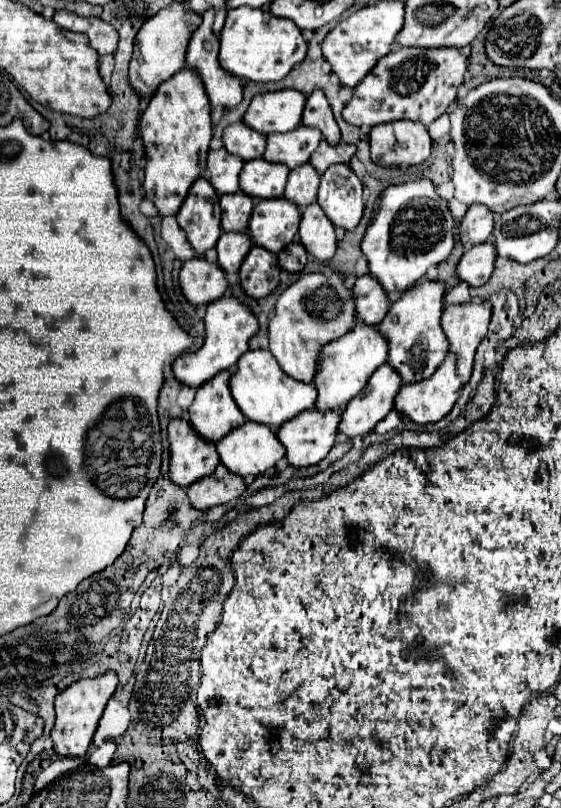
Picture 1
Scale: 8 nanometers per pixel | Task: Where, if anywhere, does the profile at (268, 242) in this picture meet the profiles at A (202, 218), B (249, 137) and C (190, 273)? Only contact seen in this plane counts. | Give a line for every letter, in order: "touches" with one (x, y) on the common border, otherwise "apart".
A: apart
B: apart
C: apart

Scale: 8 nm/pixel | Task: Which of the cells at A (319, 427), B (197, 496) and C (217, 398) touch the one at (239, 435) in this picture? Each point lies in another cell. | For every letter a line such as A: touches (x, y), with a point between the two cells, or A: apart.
A: touches (280, 443)
B: touches (230, 470)
C: touches (230, 432)

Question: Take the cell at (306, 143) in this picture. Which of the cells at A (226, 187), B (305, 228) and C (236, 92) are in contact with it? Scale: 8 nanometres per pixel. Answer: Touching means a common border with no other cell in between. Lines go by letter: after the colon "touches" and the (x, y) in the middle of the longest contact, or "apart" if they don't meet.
A: apart
B: apart
C: apart

